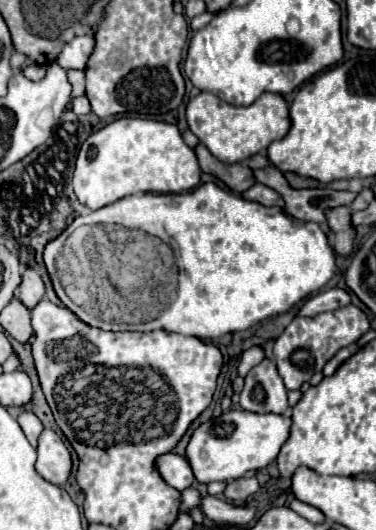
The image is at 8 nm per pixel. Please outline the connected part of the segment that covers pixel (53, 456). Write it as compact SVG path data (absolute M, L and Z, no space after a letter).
M44 430L40 434L36 470L44 480L48 480L50 484L56 484L60 488L64 488L64 484L70 478L72 456L70 456L68 448L64 446L62 438L52 430Z

